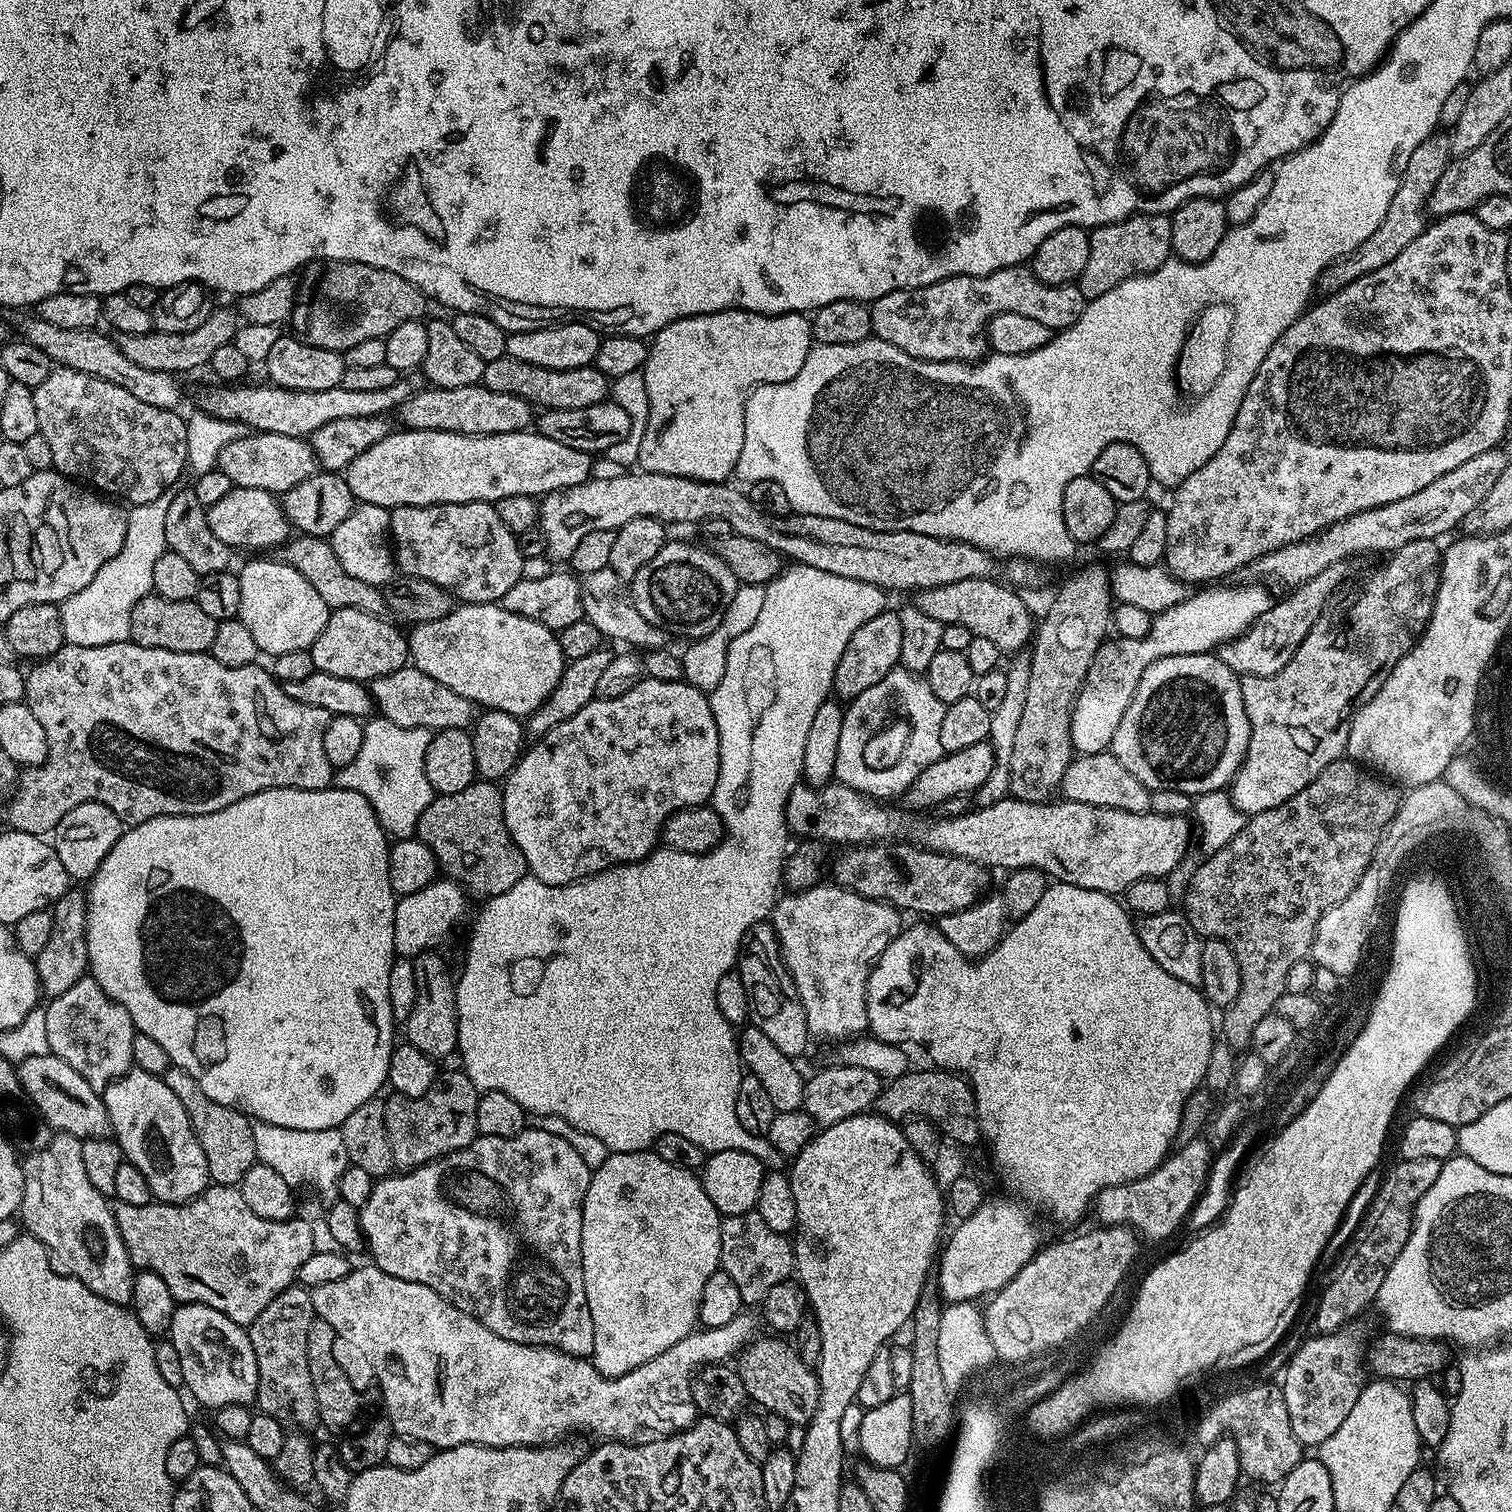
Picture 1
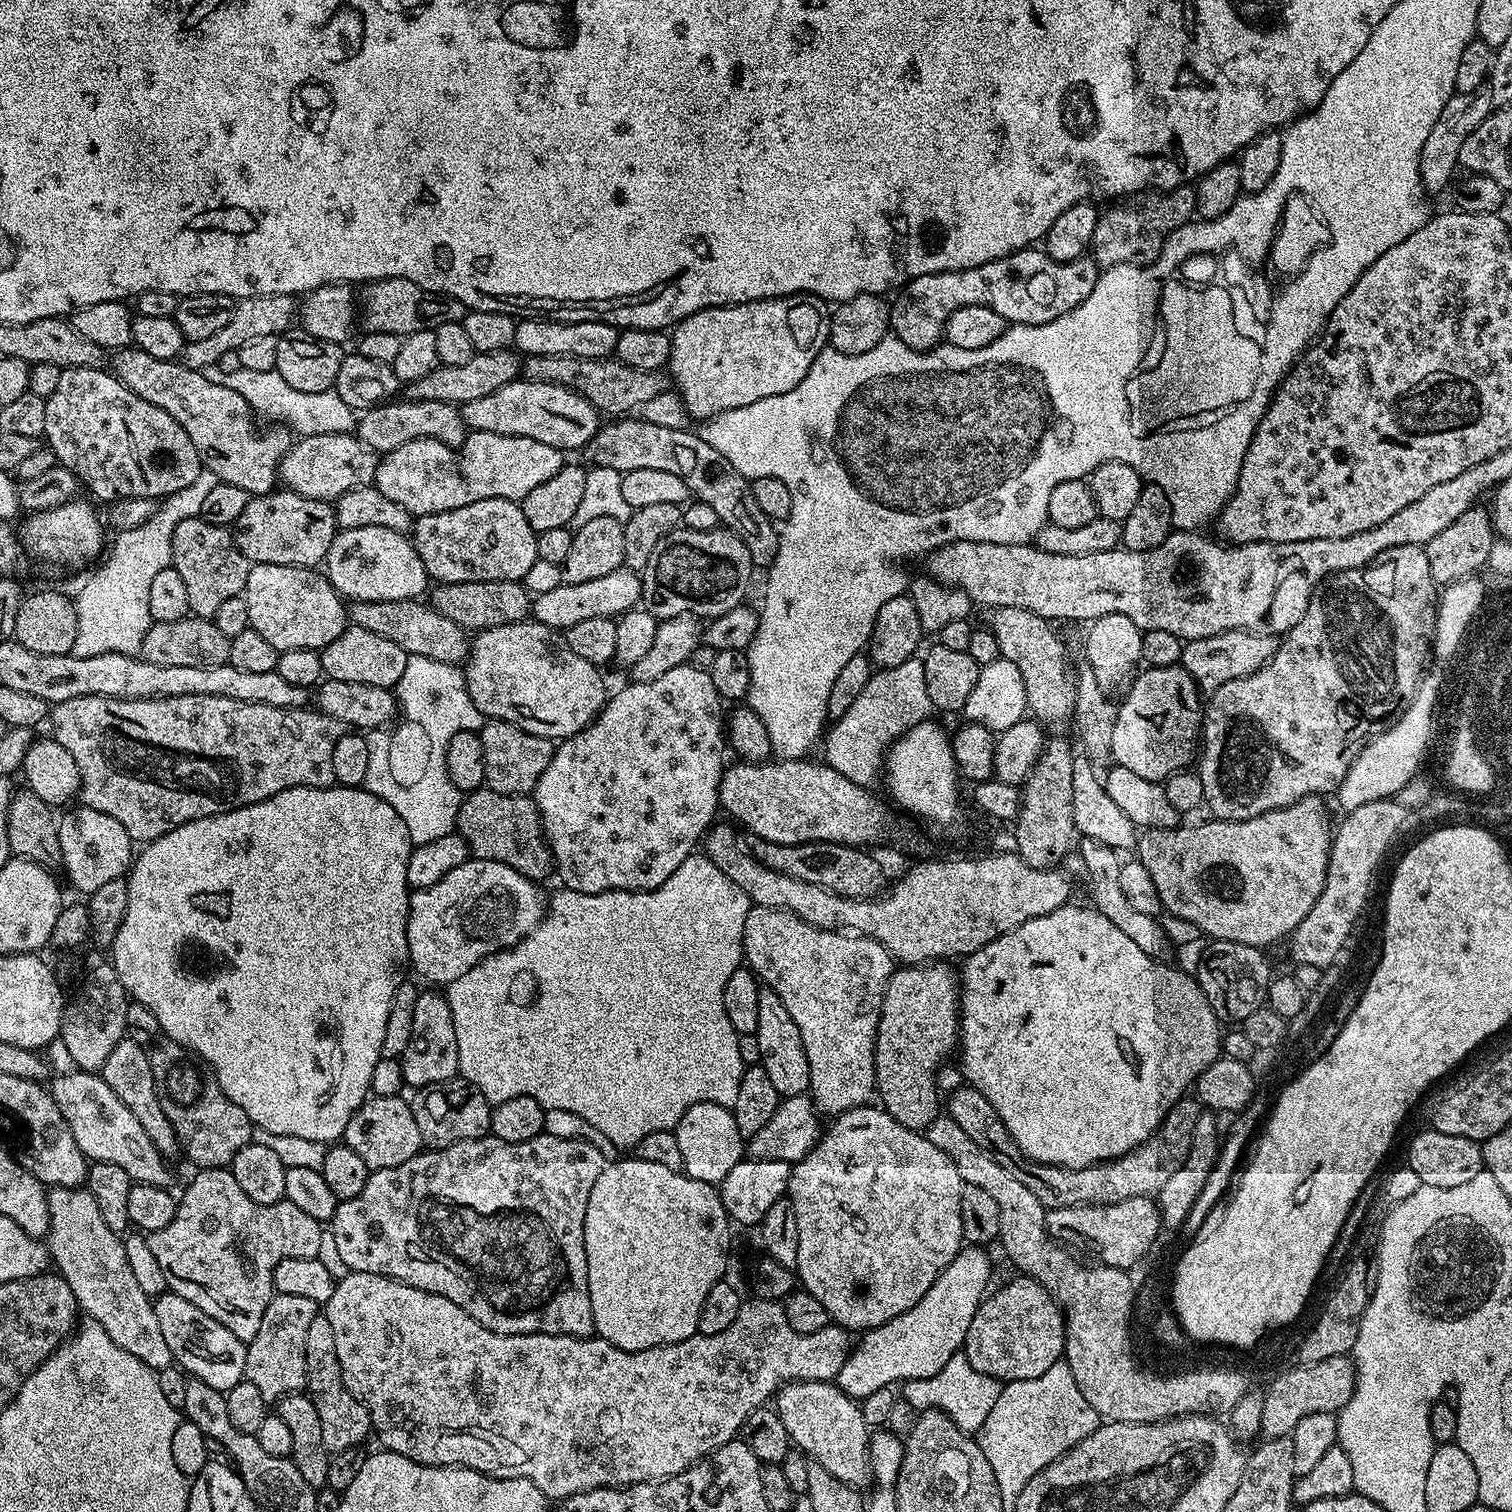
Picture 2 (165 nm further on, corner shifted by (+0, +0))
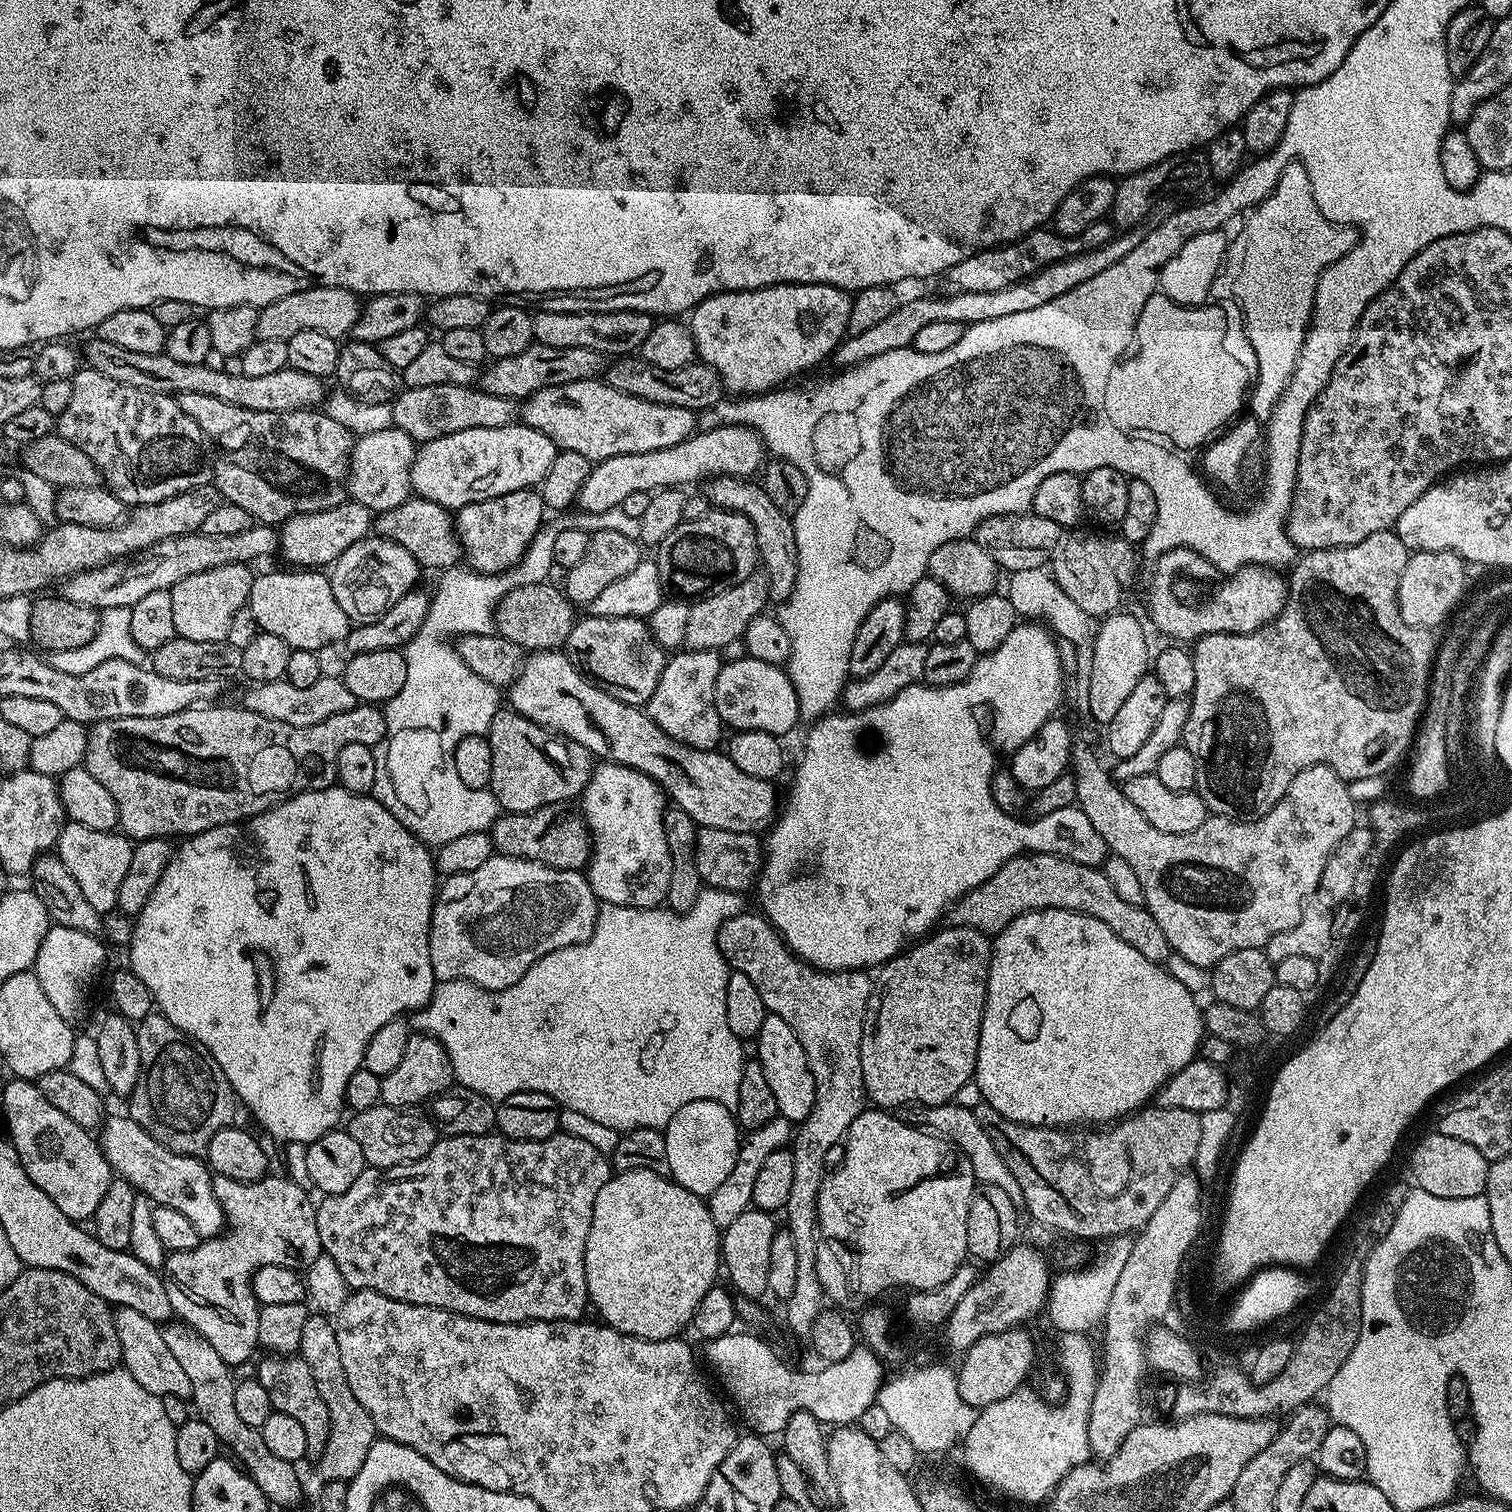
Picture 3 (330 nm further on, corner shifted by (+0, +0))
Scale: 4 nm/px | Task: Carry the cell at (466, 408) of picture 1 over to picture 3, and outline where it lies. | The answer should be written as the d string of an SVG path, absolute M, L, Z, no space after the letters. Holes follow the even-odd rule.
M600 378L570 382L566 386L550 386L546 390L538 390L522 404L522 422L526 426L546 434L546 438L550 438L550 442L554 442L559 451L582 454L582 458L593 462L622 454L666 450L666 446L674 446L693 435L698 428L696 420L697 413L691 412L689 408L662 406L658 402L646 402L642 398L622 394Z

